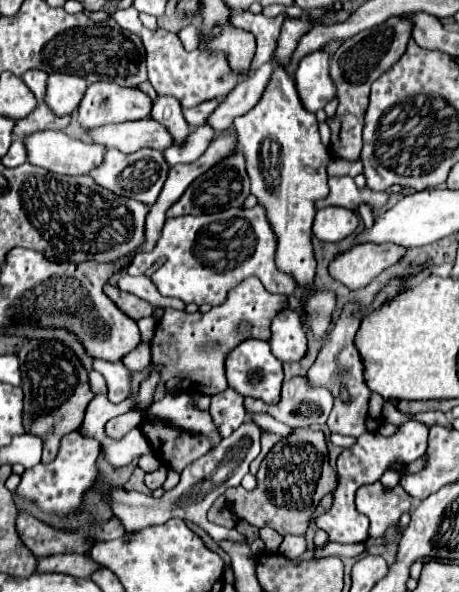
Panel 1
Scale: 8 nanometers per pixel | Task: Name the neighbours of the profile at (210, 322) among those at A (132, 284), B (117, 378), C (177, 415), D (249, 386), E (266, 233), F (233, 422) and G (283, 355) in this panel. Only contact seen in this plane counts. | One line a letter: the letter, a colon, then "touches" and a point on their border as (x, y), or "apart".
A: touches (174, 308)
B: touches (129, 384)
C: touches (175, 390)
D: touches (232, 349)
E: touches (260, 282)
F: touches (218, 392)
G: touches (271, 322)

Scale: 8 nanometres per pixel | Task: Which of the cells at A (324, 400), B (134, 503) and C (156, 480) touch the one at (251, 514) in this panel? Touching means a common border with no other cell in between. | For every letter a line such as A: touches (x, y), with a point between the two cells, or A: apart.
A: touches (305, 427)
B: touches (231, 487)
C: apart

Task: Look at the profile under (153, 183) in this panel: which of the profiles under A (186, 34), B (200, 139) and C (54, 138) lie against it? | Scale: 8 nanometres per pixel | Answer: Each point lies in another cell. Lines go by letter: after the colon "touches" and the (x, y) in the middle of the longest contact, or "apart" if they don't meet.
A: apart
B: touches (165, 160)
C: touches (99, 164)

